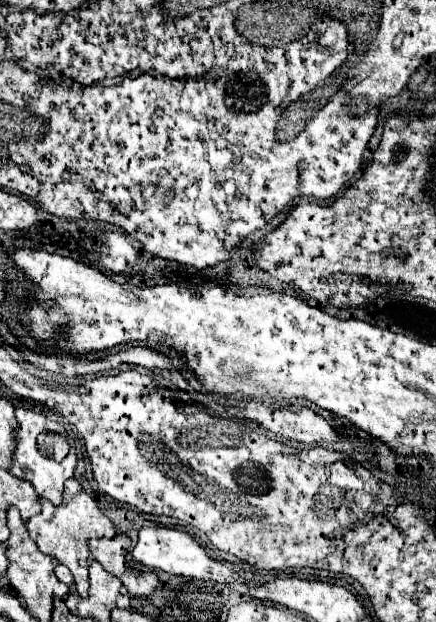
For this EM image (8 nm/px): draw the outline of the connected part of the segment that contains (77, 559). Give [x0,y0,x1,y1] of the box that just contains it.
[26,478,116,596]

